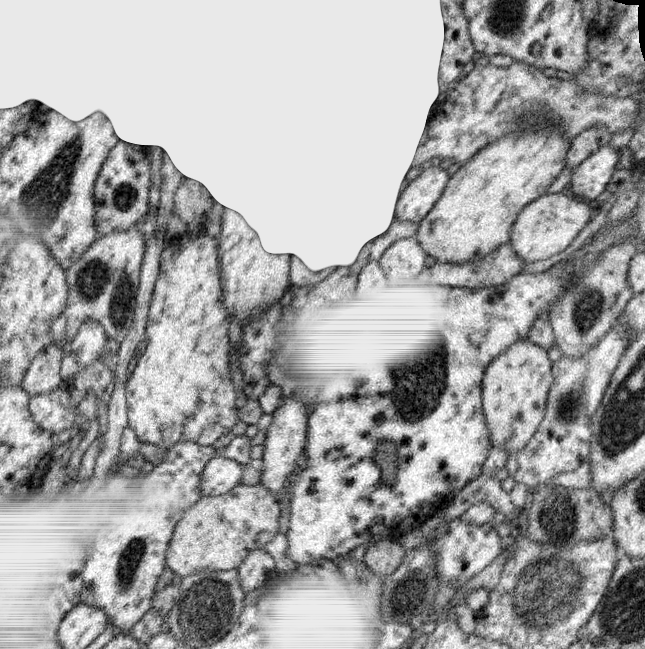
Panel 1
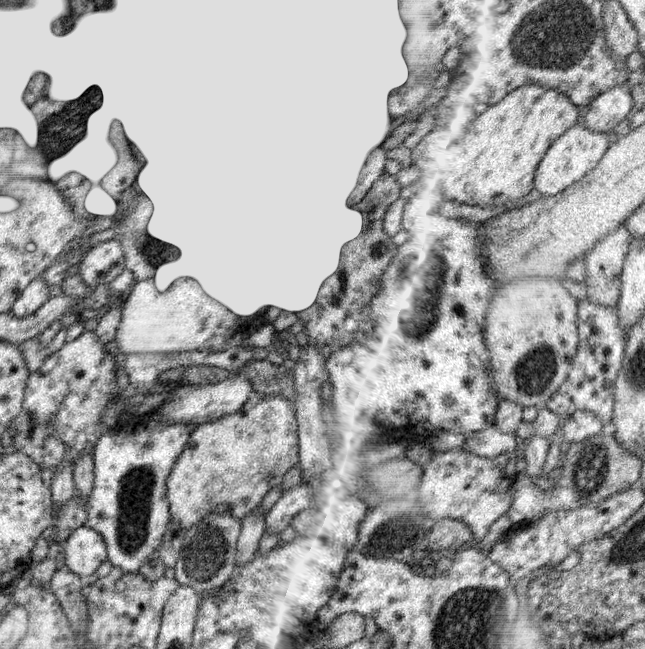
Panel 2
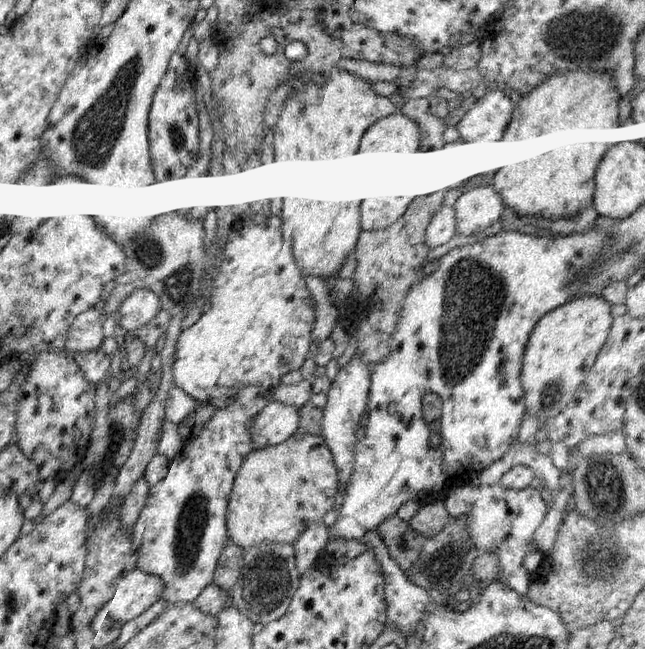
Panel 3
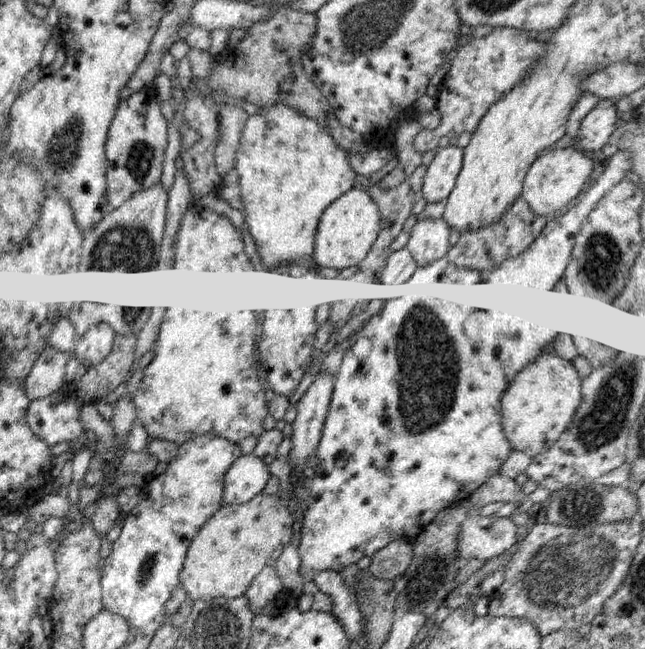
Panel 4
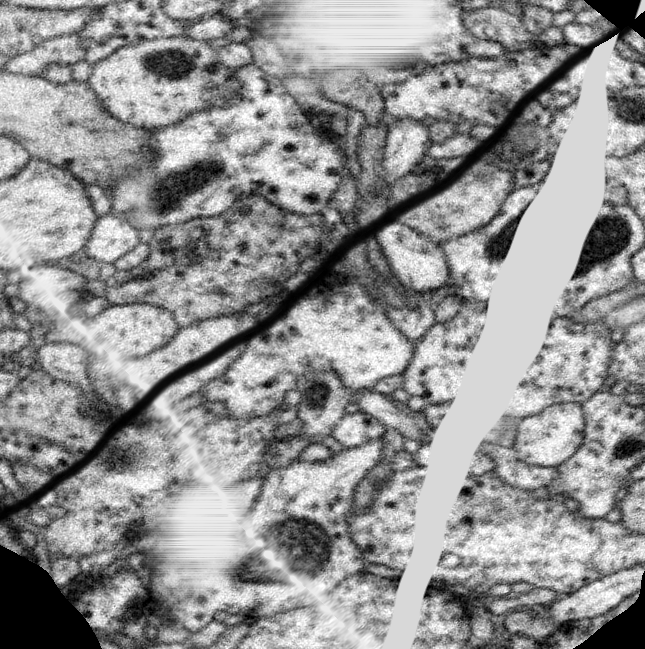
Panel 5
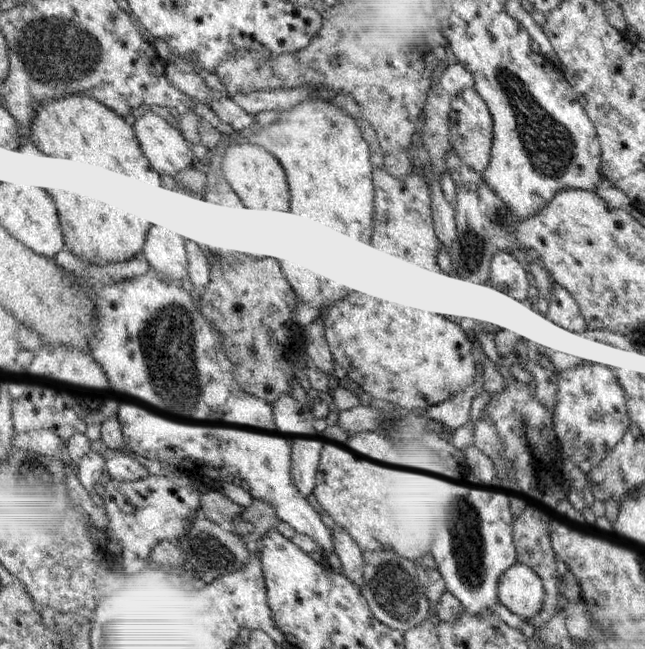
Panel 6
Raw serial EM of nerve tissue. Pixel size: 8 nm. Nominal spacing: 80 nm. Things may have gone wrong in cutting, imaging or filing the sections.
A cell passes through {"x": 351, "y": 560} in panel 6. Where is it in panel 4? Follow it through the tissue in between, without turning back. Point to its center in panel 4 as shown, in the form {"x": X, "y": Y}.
{"x": 261, "y": 593}

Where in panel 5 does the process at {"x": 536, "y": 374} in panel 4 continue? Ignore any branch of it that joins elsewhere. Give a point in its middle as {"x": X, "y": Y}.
{"x": 156, "y": 83}

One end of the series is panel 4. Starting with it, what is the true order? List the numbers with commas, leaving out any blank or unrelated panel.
4, 1, 3, 6, 2, 5

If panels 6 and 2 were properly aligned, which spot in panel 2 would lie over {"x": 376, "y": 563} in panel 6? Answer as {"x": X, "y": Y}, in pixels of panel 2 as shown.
{"x": 227, "y": 522}

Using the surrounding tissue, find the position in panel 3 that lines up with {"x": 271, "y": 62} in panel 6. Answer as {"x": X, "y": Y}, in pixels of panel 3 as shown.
{"x": 373, "y": 35}

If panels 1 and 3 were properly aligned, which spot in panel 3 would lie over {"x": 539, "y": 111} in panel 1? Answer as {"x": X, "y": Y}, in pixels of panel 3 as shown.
{"x": 596, "y": 29}

